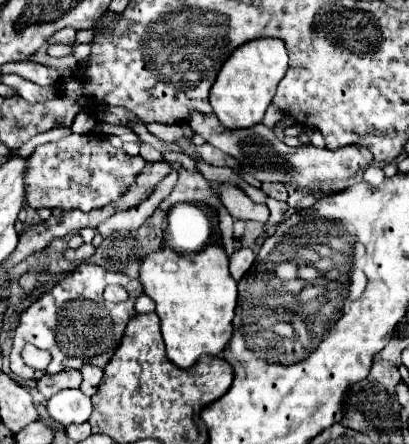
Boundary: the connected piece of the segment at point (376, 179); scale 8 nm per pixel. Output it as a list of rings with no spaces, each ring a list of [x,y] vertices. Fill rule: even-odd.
[[[371,165],[371,167],[367,167],[367,169],[365,169],[363,179],[365,179],[367,183],[371,183],[371,185],[381,185],[381,183],[383,183],[383,179],[385,179],[385,175],[383,175],[383,169],[381,169],[381,167]]]

